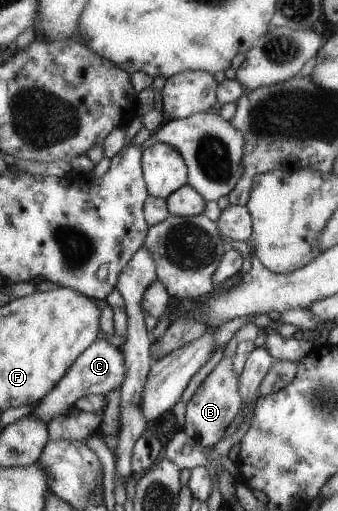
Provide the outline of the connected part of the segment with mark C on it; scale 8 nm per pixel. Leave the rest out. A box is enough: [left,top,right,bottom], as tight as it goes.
[32,337,125,424]

